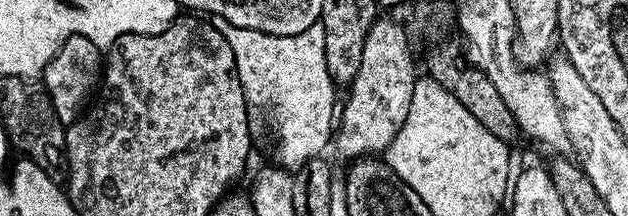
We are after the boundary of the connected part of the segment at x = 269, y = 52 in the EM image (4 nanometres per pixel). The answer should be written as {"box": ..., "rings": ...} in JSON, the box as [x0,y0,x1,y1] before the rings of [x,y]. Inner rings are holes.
{"box":[213,18,338,173],"rings":[[[215,18],[213,25],[223,30],[232,47],[247,106],[256,111],[269,109],[272,115],[279,138],[279,166],[295,173],[304,163],[321,156],[329,141],[331,144],[338,107],[338,91],[327,69],[321,20],[305,28],[300,35],[292,36],[274,36],[271,33],[225,26],[221,18]]]}

